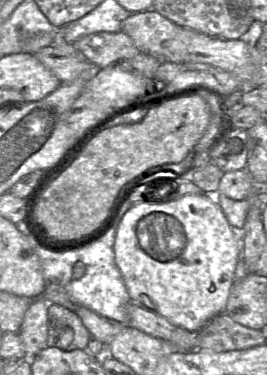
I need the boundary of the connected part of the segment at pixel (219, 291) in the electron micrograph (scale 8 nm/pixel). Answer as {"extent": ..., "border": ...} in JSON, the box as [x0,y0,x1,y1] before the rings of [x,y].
{"extent":[114,195,240,332],"border":[[[185,195],[176,200],[144,201],[134,204],[122,217],[115,237],[114,257],[115,263],[121,272],[125,286],[132,303],[164,317],[170,323],[188,330],[198,332],[213,318],[224,314],[229,294],[234,285],[234,276],[240,255],[240,232],[236,232],[229,224],[221,207],[213,195]]]}

